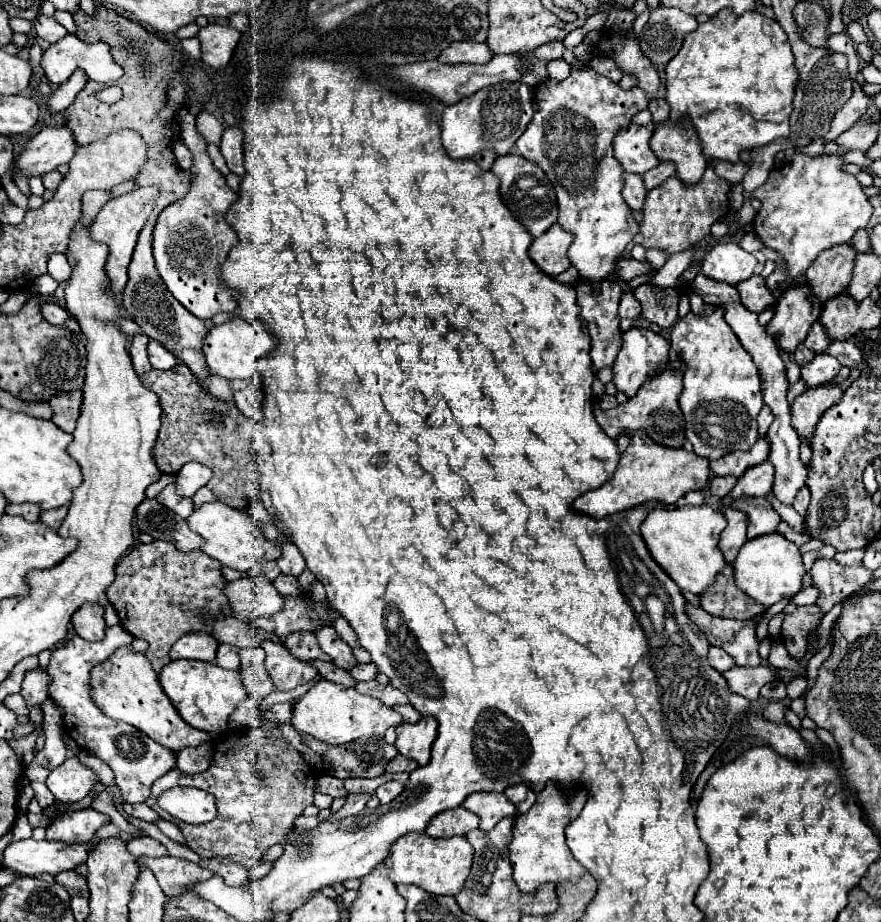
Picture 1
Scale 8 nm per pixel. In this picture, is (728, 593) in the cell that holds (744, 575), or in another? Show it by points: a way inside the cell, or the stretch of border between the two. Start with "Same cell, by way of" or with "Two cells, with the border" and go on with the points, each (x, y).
Two cells, with the border (732, 566), (735, 585), (743, 593), (751, 597), (752, 600), (757, 601), (760, 606), (764, 606), (765, 609)

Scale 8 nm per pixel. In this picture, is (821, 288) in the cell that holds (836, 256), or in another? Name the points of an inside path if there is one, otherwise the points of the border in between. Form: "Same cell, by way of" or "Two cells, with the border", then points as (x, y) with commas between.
Same cell, by way of (831, 273)

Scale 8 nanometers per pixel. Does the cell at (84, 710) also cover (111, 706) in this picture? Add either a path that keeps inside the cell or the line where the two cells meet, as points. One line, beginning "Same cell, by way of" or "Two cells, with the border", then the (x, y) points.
Two cells, with the border (115, 652), (109, 655), (106, 661), (95, 665), (95, 668), (91, 669), (90, 698), (107, 717), (133, 725), (133, 727), (140, 729), (154, 741)

